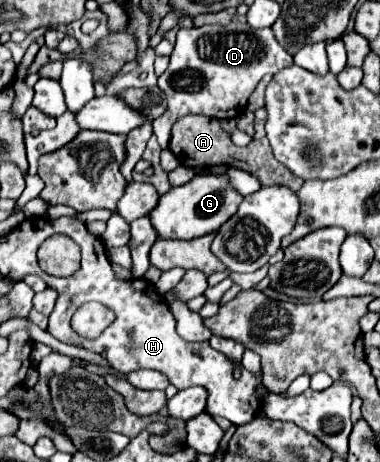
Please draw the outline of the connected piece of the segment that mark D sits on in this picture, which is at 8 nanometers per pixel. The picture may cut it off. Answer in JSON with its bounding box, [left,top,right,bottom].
[154,22,292,148]

